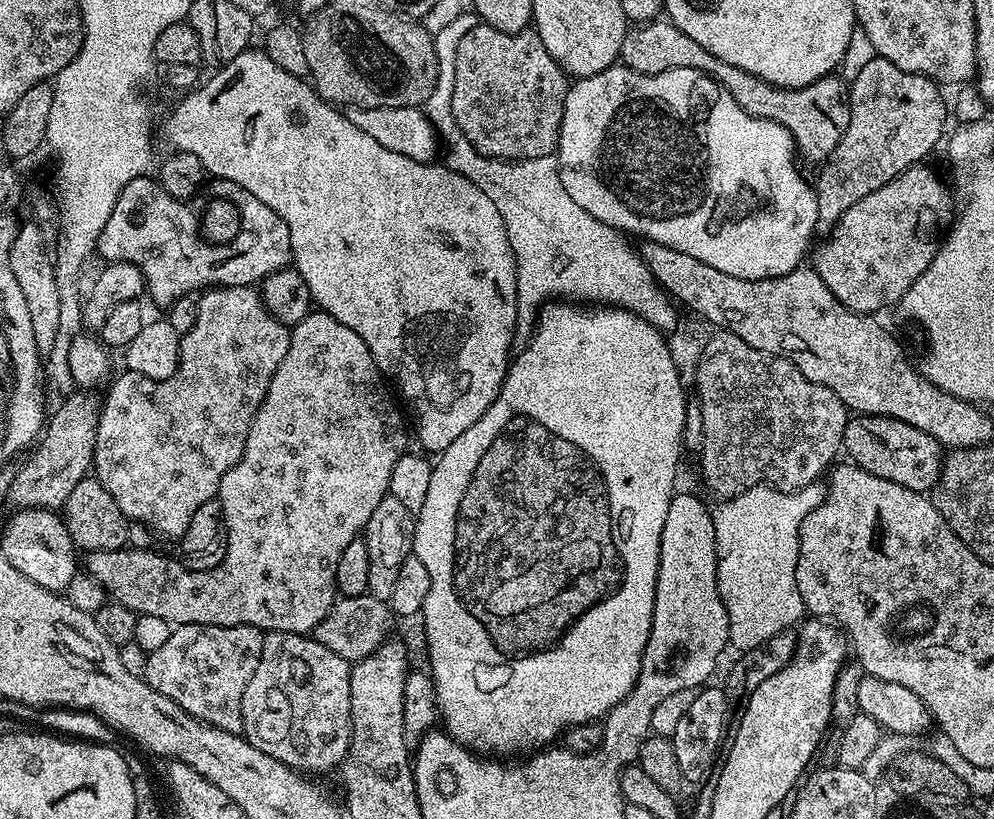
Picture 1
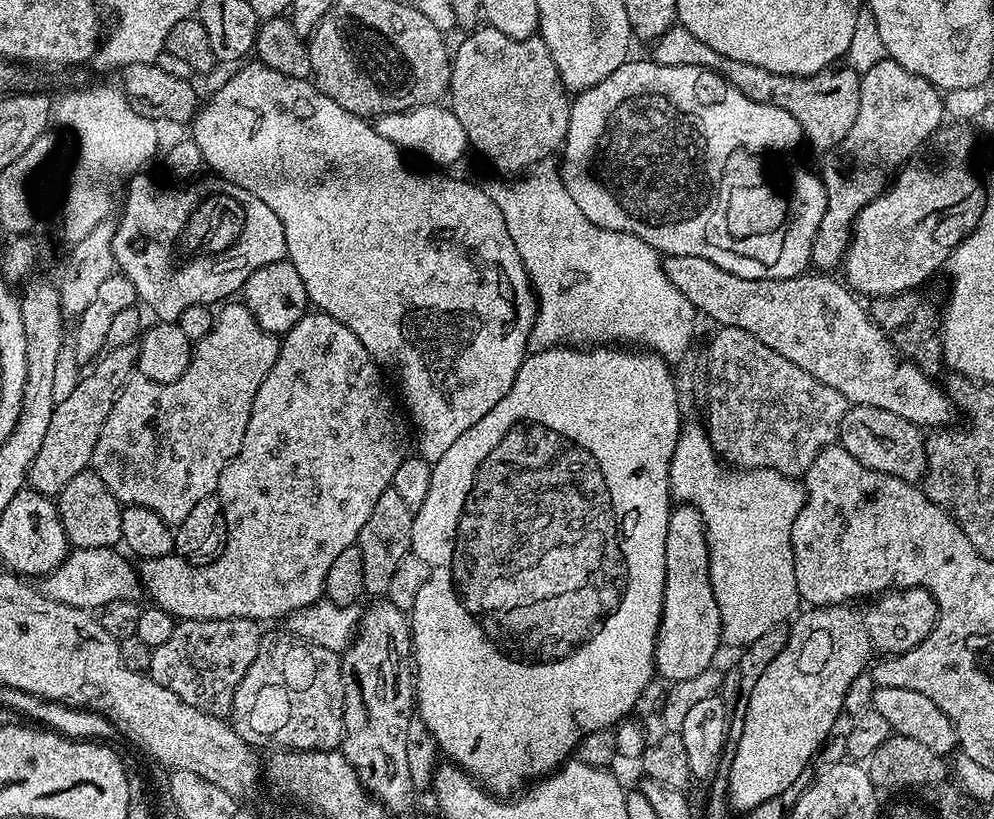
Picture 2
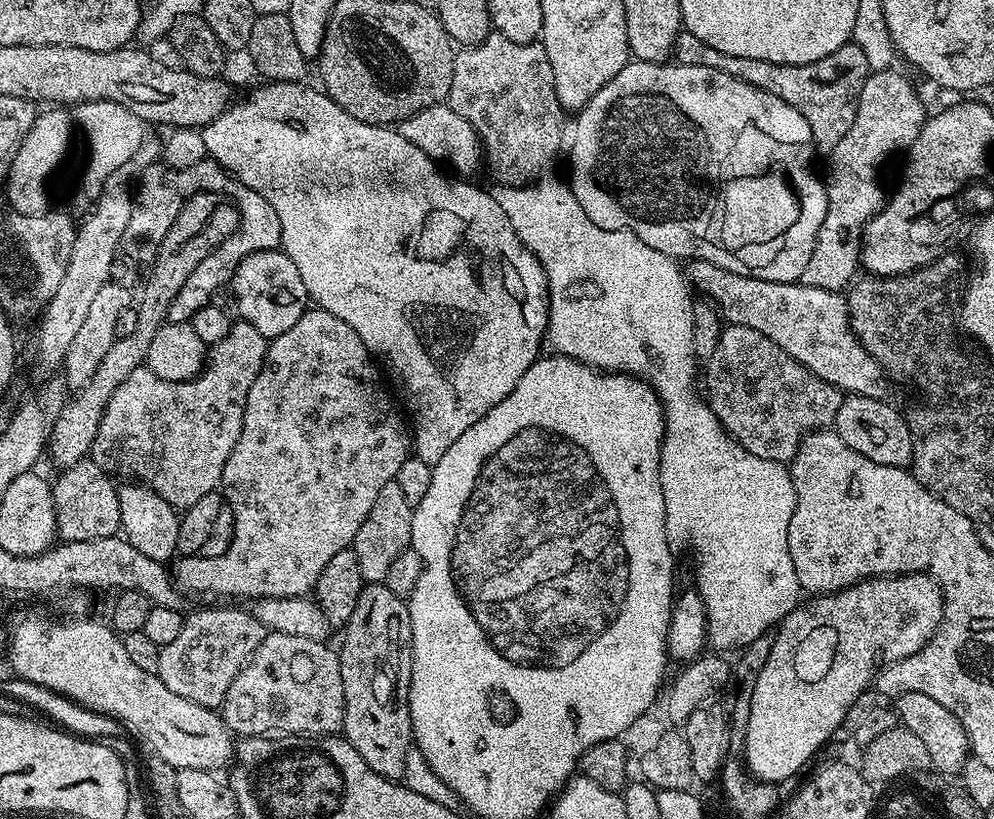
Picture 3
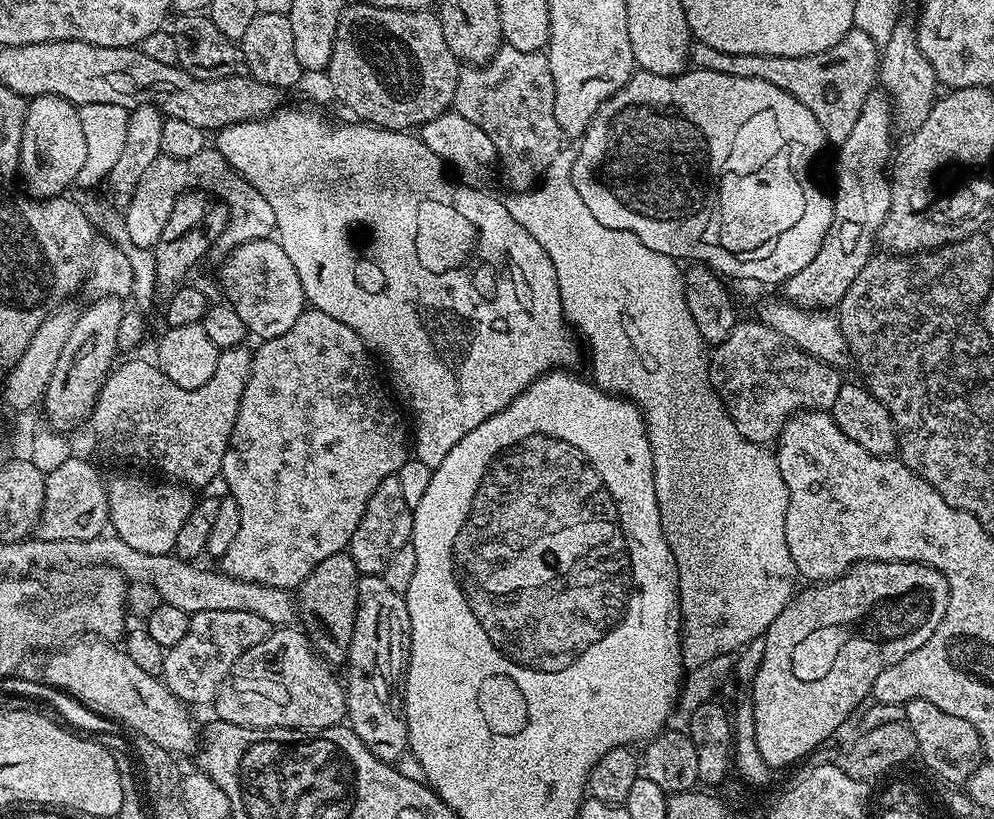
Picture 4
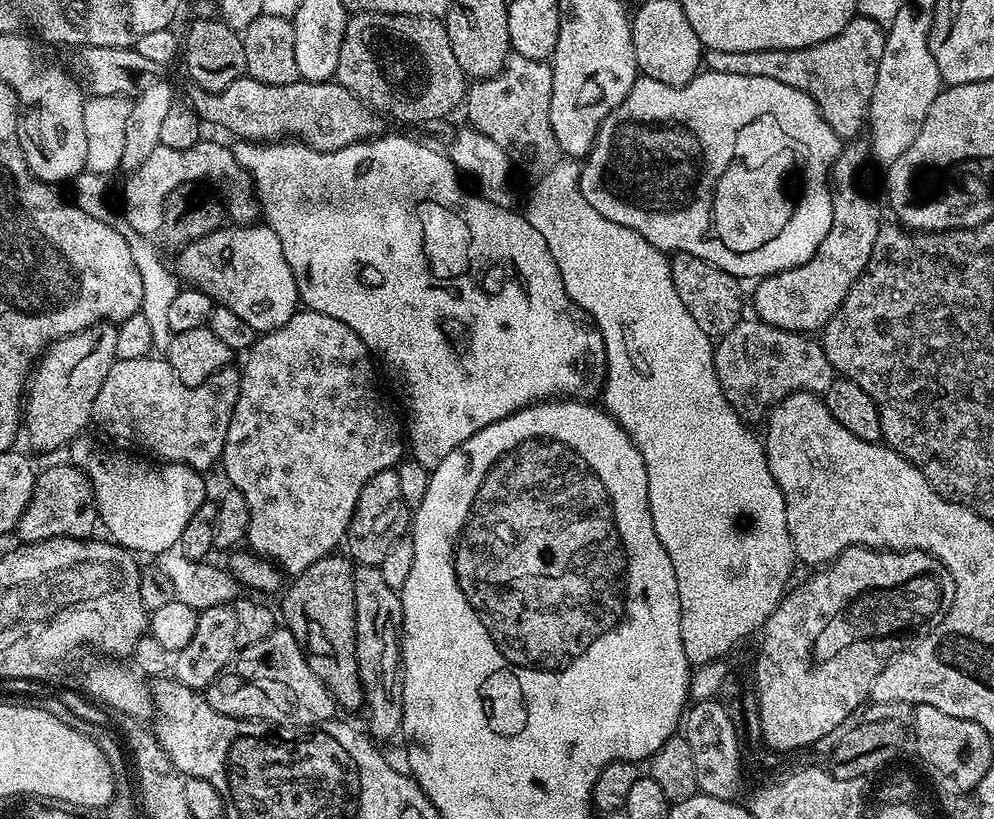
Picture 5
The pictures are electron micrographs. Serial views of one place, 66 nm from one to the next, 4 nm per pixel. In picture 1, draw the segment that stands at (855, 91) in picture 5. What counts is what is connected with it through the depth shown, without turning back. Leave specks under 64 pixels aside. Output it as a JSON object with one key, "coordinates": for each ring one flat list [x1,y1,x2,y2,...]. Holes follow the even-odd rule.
{"coordinates":[[657,18,633,27,622,42,620,60,623,67,646,74,662,74,667,68,693,68,713,76,722,87,730,90,734,102,738,102,746,114,781,124,791,134,796,151,803,159,805,156,815,162,827,160,834,146,838,146,842,134,846,134,846,126,850,126,852,93,849,81,844,81,840,74,823,76,805,88,775,88,746,70,738,70,738,66,730,66,730,62,722,62,722,58,714,58,706,46,698,46,694,38,682,34,682,30,667,18]]}

